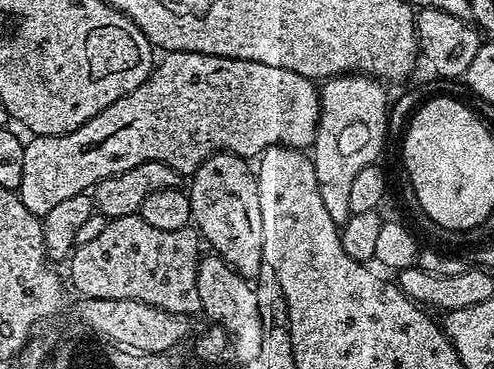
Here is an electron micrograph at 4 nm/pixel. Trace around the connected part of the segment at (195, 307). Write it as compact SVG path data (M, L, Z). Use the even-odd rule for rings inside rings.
M141 213L111 218L107 221L104 232L93 240L80 242L68 259L70 282L86 297L86 300L103 298L104 300L140 300L152 304L161 310L173 314L191 316L201 311L200 292L196 292L196 276L200 257L200 235L194 228L176 228L167 232L165 228L156 228L142 218Z

